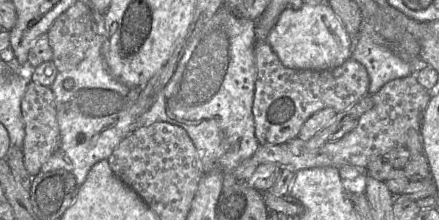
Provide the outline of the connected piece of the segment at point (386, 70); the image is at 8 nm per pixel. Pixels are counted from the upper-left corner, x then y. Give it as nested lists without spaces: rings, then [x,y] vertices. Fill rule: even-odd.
[[[359,31],[356,38],[353,38],[354,46],[352,49],[351,58],[362,64],[369,76],[368,93],[370,95],[376,93],[385,83],[396,78],[406,77],[414,74],[413,66],[410,63],[402,60],[386,45],[379,45],[372,41],[369,34]]]

